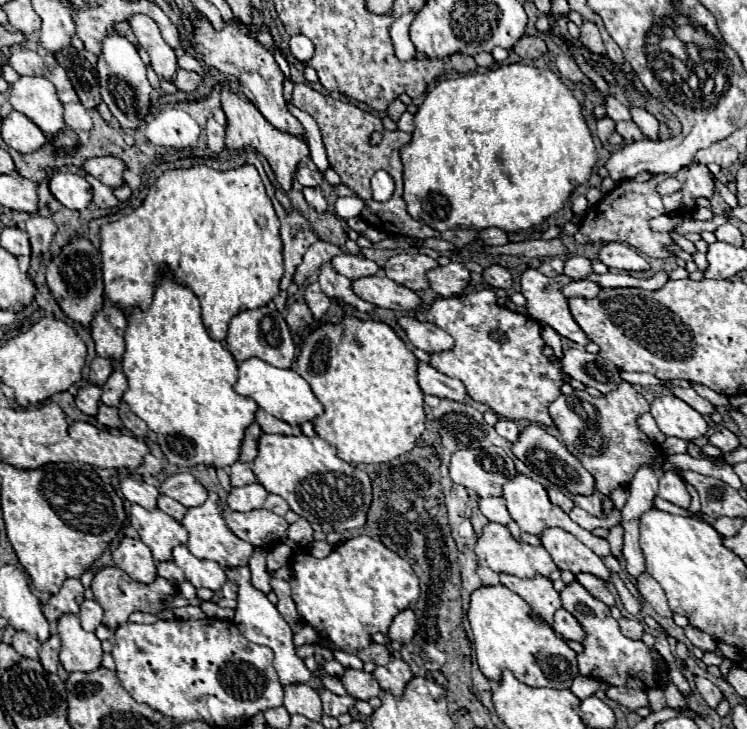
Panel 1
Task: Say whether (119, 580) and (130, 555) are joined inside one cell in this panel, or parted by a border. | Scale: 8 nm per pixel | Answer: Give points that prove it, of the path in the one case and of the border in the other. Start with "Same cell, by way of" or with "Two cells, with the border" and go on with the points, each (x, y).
Two cells, with the border (115, 565), (118, 568), (122, 568), (132, 580), (142, 584), (151, 584), (157, 577)

